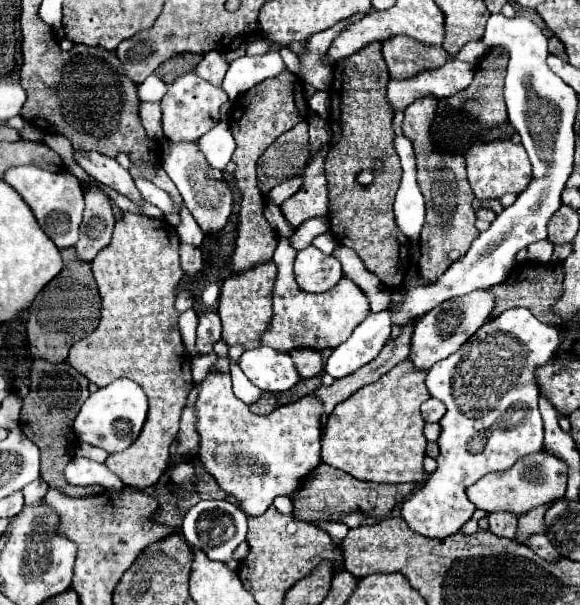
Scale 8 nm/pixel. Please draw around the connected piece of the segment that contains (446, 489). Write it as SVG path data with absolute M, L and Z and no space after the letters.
M512 308L488 320L468 342L464 342L464 346L460 346L460 350L456 350L456 354L436 362L436 366L426 372L426 388L430 396L442 400L448 410L440 420L442 434L438 438L438 468L434 474L430 474L428 482L418 488L402 506L402 518L414 532L430 538L446 538L456 534L476 510L476 506L466 498L466 488L484 474L508 470L520 458L536 454L542 448L544 432L538 412L538 386L534 372L554 356L558 344L560 336L556 326L542 324L524 308Z

